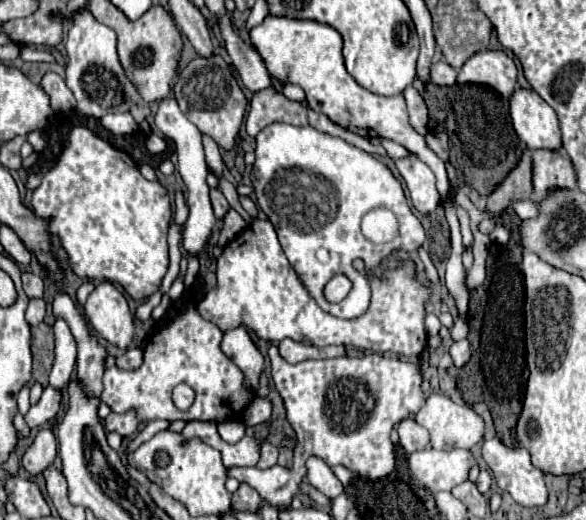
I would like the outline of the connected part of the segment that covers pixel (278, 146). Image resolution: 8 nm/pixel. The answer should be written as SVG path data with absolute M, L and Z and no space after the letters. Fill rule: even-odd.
M271 123L267 129L263 129L257 135L257 155L255 157L257 159L253 165L253 189L257 195L257 205L261 207L261 211L267 215L267 219L277 229L279 243L283 247L289 263L293 265L295 273L299 275L299 281L305 285L305 289L311 293L311 297L317 301L317 305L325 313L341 317L341 319L361 317L369 309L369 303L371 303L373 269L377 269L381 263L385 263L389 259L389 255L393 255L395 251L413 253L425 241L423 227L421 227L419 219L411 213L401 183L389 171L389 167L383 165L377 157L347 143L341 137L333 137L329 133L317 131L311 125L295 127L295 125L287 125L287 123ZM375 207L391 209L399 219L399 235L391 243L375 245L361 235L361 229L359 229L361 217ZM357 257L361 257L365 261L365 271L357 271L351 267L353 259L357 259ZM337 273L347 275L351 279L353 287L341 303L331 305L323 297L323 287Z

